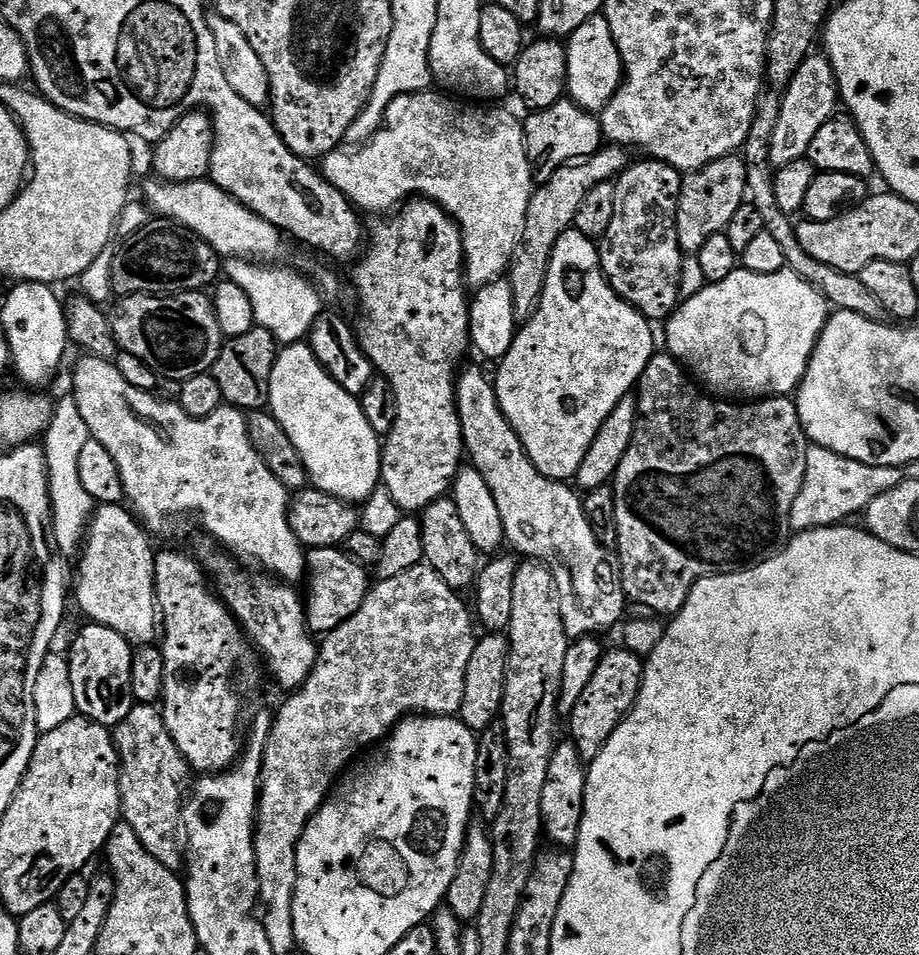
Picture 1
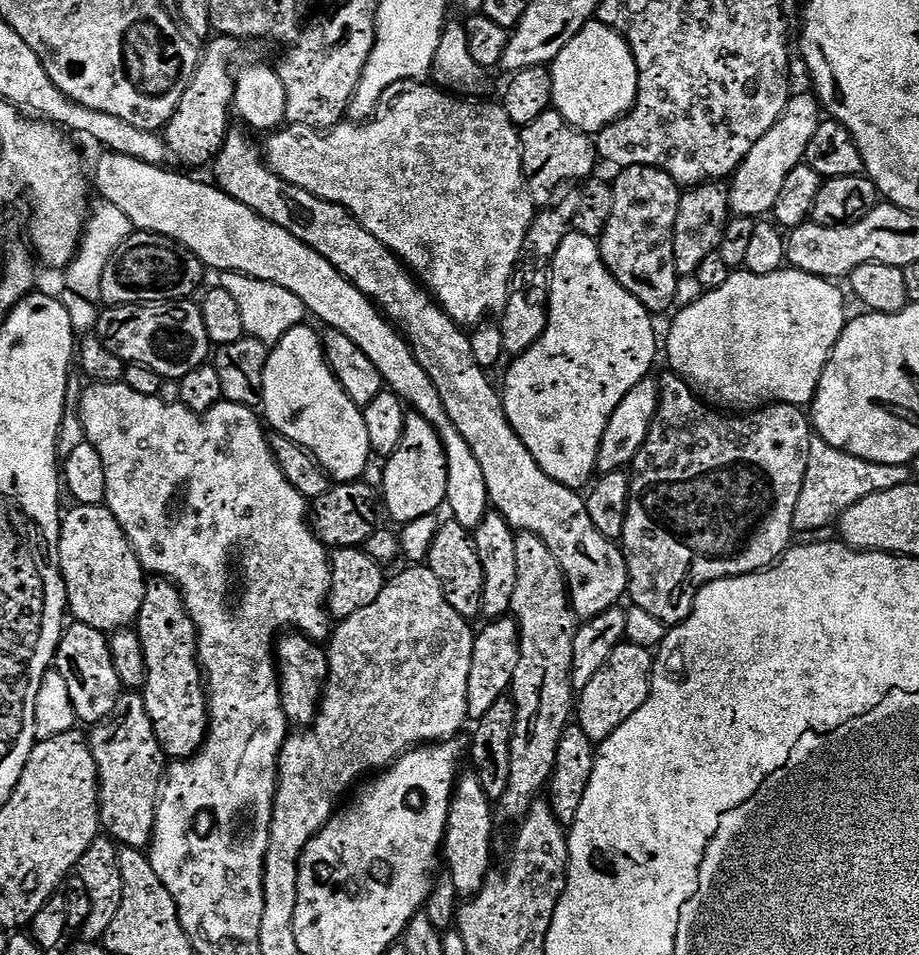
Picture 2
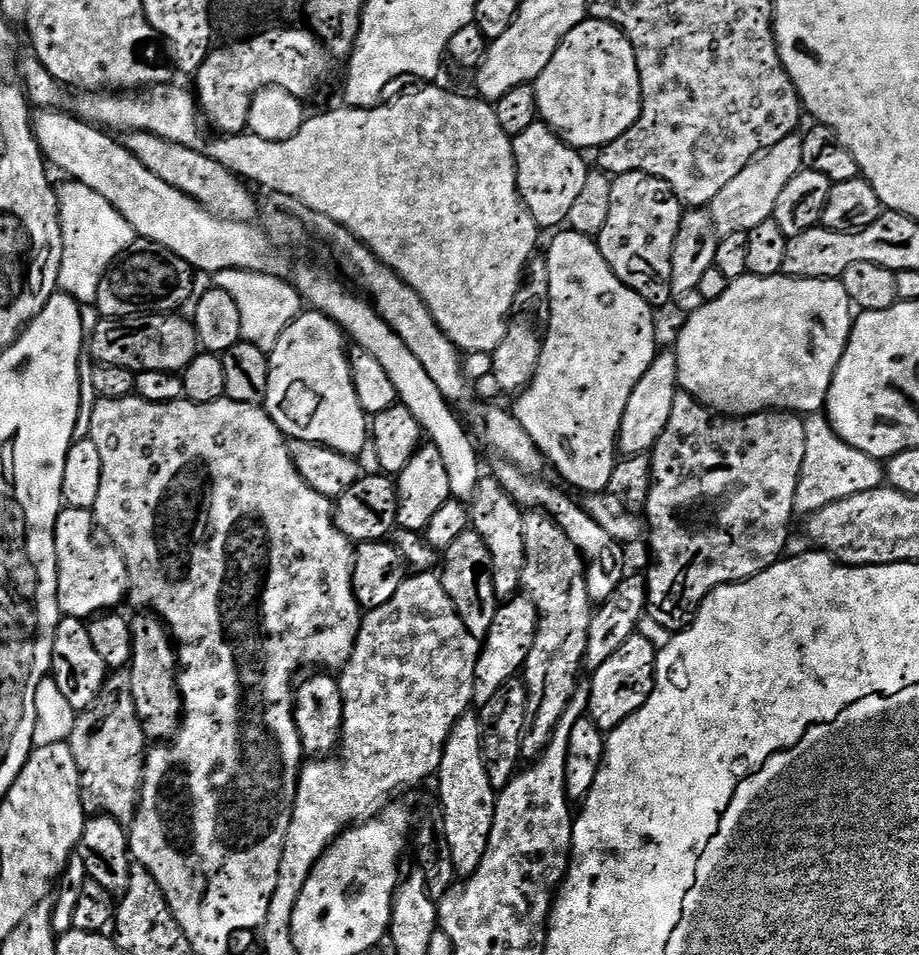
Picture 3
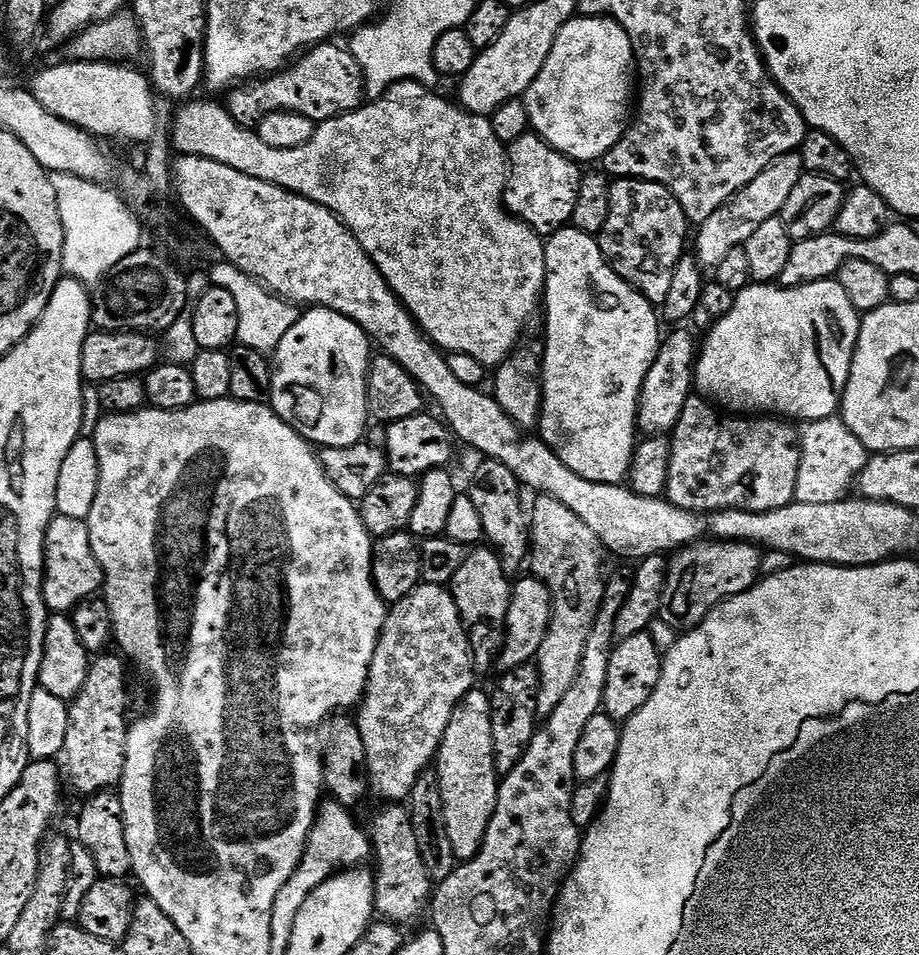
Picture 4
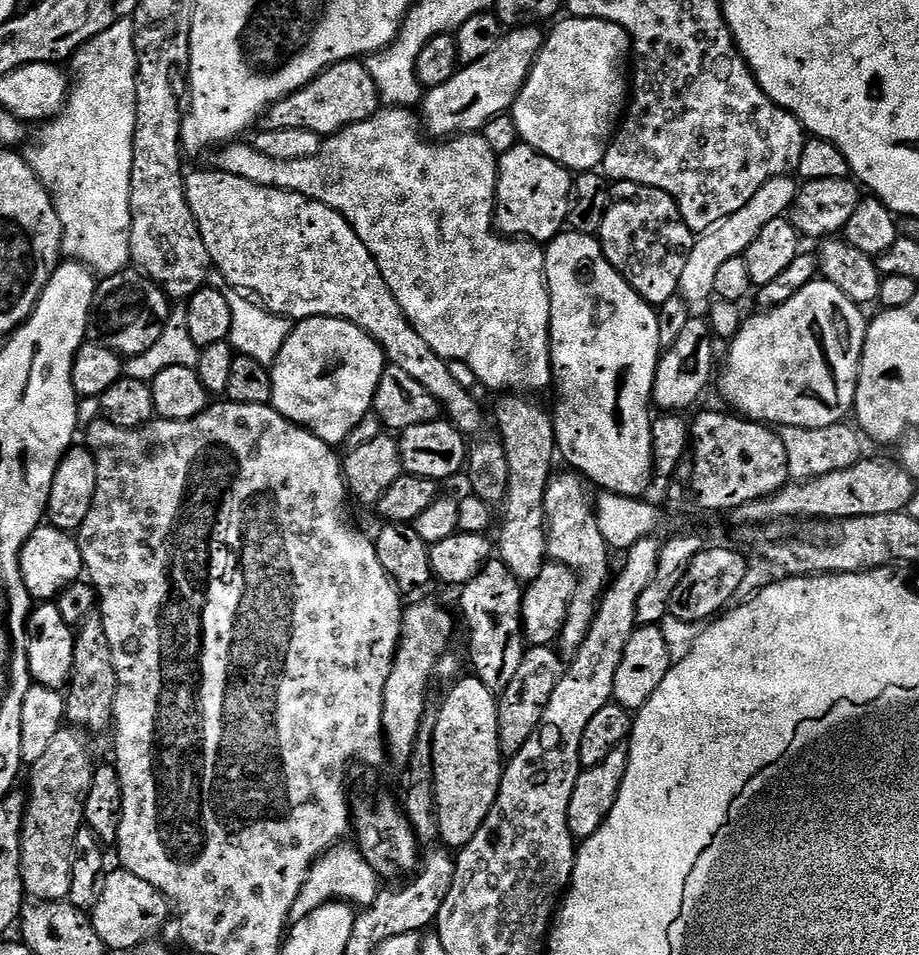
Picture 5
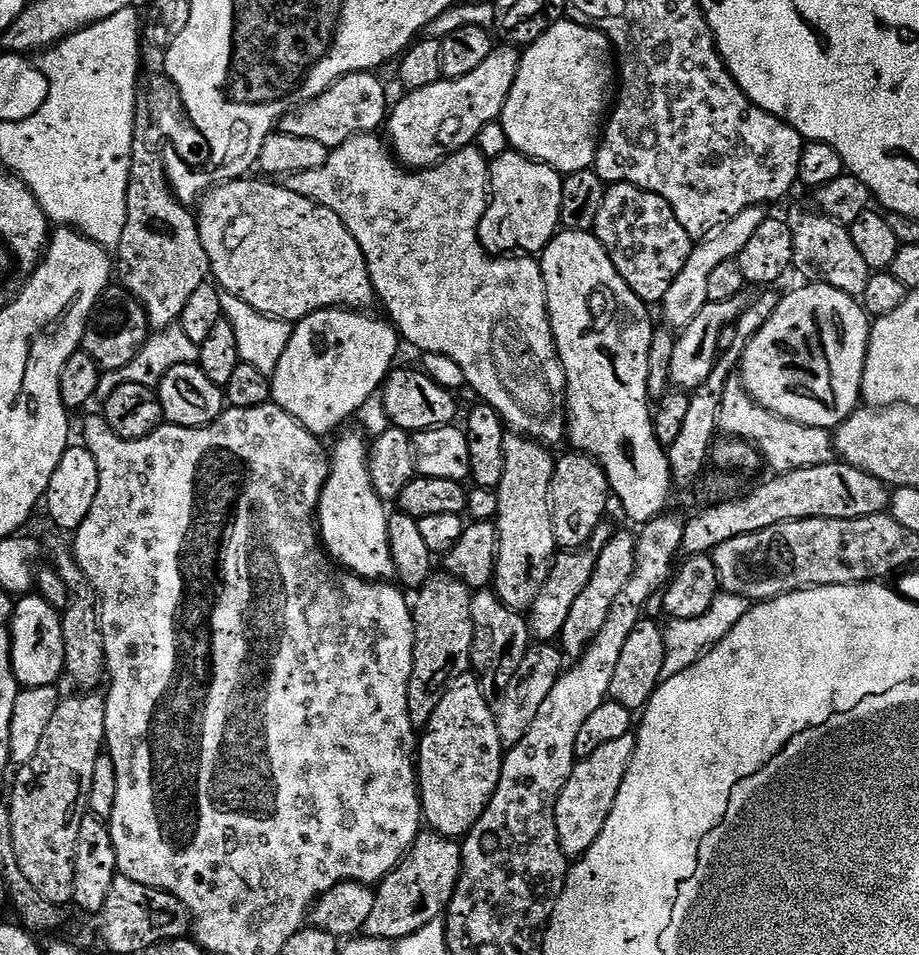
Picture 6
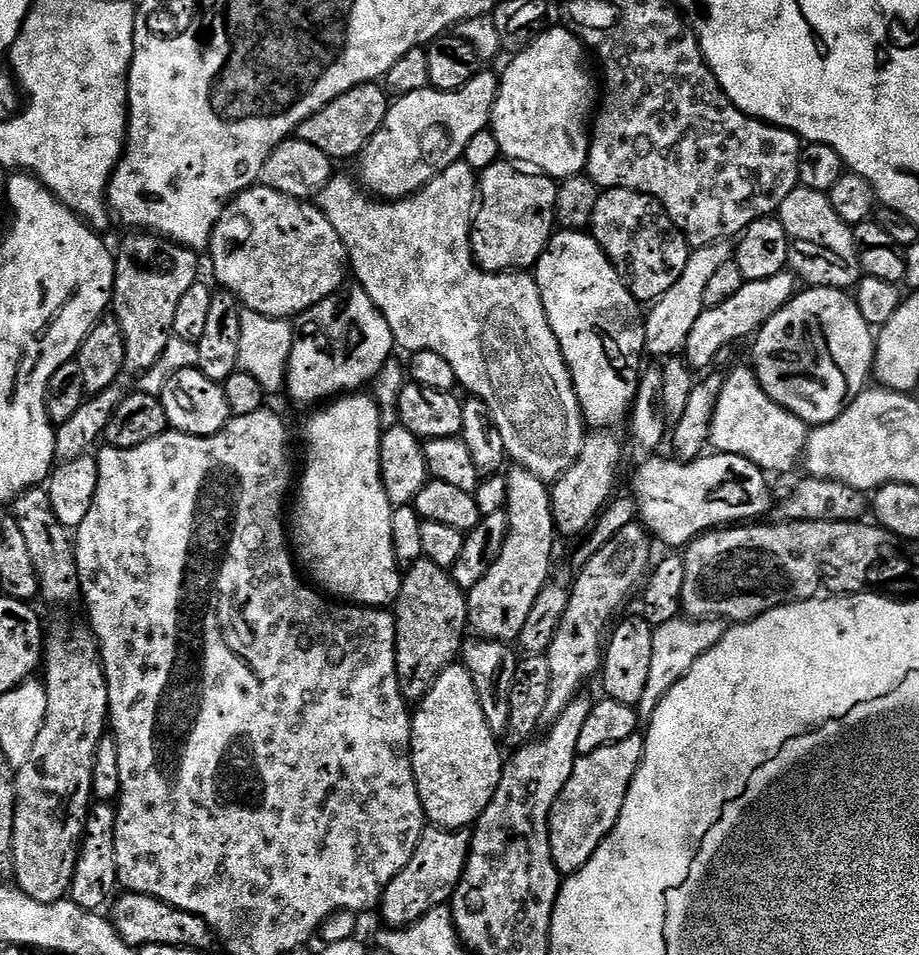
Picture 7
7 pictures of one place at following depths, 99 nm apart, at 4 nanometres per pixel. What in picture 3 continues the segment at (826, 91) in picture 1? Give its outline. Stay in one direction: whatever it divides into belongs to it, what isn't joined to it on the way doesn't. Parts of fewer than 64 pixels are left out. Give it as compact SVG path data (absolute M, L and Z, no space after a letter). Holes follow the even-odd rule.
M800 134L782 138L778 146L770 146L761 156L754 157L750 166L746 166L746 170L742 170L742 174L737 174L722 189L722 194L714 198L710 211L714 218L714 226L720 231L721 236L739 232L748 233L754 230L754 226L759 226L760 223L772 219L774 206L782 194L782 189L789 184L790 178L794 178L794 174L798 174L804 167L802 162L803 141L803 135Z

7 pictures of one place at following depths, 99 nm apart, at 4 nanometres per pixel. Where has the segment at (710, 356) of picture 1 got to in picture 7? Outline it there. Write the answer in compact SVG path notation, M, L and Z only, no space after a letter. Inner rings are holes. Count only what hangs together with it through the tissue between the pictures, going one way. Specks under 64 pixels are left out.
M805 287L797 291L792 301L785 308L778 310L764 323L764 327L755 333L756 345L752 348L751 367L758 382L778 406L790 410L798 418L802 418L809 426L819 426L834 422L865 391L874 372L876 358L876 342L874 330L858 314L855 299L847 291L838 288Z

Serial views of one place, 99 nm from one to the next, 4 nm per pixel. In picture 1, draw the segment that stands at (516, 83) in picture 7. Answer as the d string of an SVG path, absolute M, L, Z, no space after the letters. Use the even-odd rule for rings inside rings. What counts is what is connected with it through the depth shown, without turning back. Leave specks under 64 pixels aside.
M602 14L590 17L578 30L567 37L568 50L568 86L567 99L572 100L579 108L593 114L599 114L614 98L624 79L624 63L614 46L614 34L610 34L610 22Z

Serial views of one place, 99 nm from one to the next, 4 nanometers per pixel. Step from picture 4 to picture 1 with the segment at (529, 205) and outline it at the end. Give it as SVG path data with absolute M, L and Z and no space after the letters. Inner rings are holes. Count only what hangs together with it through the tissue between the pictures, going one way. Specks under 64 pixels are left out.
M570 99L554 102L554 106L533 111L531 115L529 120L523 121L524 141L532 167L532 178L537 185L545 184L559 168L586 160L602 147L604 135L599 119Z

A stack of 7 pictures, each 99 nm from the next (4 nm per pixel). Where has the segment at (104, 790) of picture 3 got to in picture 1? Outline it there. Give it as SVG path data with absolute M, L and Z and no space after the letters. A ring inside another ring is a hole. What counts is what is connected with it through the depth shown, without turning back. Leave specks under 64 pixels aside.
M136 704L121 724L116 725L114 739L120 752L120 815L123 823L138 834L142 846L154 854L158 862L167 868L179 869L182 844L176 841L176 835L179 837L182 832L182 809L190 777L188 763L182 758L178 746L174 746L174 738L170 738L156 704Z

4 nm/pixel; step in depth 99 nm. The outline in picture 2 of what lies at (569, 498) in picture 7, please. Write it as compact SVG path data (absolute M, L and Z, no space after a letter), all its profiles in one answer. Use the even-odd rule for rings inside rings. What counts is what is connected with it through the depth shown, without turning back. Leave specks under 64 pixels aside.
M529 532L519 533L516 537L516 545L518 546L518 583L514 586L514 602L512 603L511 615L520 628L520 657L518 658L518 670L514 670L514 678L512 679L512 687L510 689L512 701L516 703L516 721L514 722L514 738L510 744L510 786L506 786L506 794L502 794L502 798L498 802L499 819L501 816L502 819L513 820L513 822L523 820L532 803L541 799L542 793L547 789L548 779L552 777L552 771L554 770L554 758L558 758L558 742L573 719L574 689L572 687L572 663L574 662L574 638L578 629L578 617L572 610L572 599L568 596L568 581L564 579L562 566L558 562L558 558L550 550L550 546L542 538L538 538Z

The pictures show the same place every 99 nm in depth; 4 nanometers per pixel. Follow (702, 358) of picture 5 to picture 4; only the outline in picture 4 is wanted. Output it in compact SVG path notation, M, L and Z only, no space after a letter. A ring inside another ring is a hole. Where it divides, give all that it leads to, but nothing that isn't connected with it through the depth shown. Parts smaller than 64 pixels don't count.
M680 326L663 337L660 349L654 358L654 366L650 366L650 374L642 382L640 401L636 411L636 423L641 433L648 436L663 436L671 433L672 427L682 414L682 406L686 406L689 396L694 392L694 373L698 355L698 340L695 340L686 327Z

